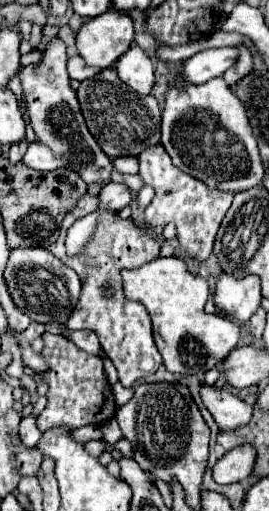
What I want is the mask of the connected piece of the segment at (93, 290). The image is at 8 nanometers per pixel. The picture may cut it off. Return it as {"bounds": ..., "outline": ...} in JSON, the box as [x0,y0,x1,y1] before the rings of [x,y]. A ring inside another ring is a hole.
{"bounds":[50,193,162,387],"outline":[[[84,193],[84,197],[78,199],[72,211],[66,213],[62,227],[60,227],[60,239],[56,239],[54,245],[50,245],[50,251],[62,259],[68,267],[72,267],[80,281],[82,281],[82,297],[78,299],[78,305],[74,307],[74,313],[70,313],[66,327],[76,329],[92,329],[102,345],[102,351],[112,359],[118,379],[124,387],[132,387],[140,377],[146,373],[154,373],[162,365],[162,355],[158,353],[154,339],[152,339],[152,325],[150,315],[146,313],[146,307],[138,301],[126,301],[124,289],[122,289],[122,277],[120,269],[136,269],[156,257],[160,257],[162,245],[148,235],[144,229],[140,229],[132,219],[122,219],[116,211],[100,211],[98,225],[94,231],[94,237],[88,241],[86,249],[78,255],[68,255],[64,247],[64,237],[68,227],[88,215],[100,209],[98,197]]]}

